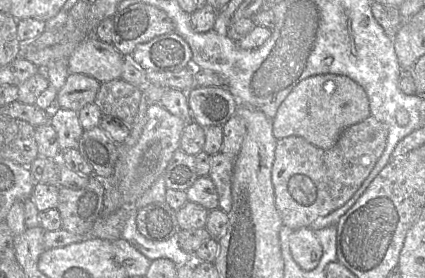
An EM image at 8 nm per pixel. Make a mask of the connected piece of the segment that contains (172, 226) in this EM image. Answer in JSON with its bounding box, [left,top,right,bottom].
[136,202,181,241]

